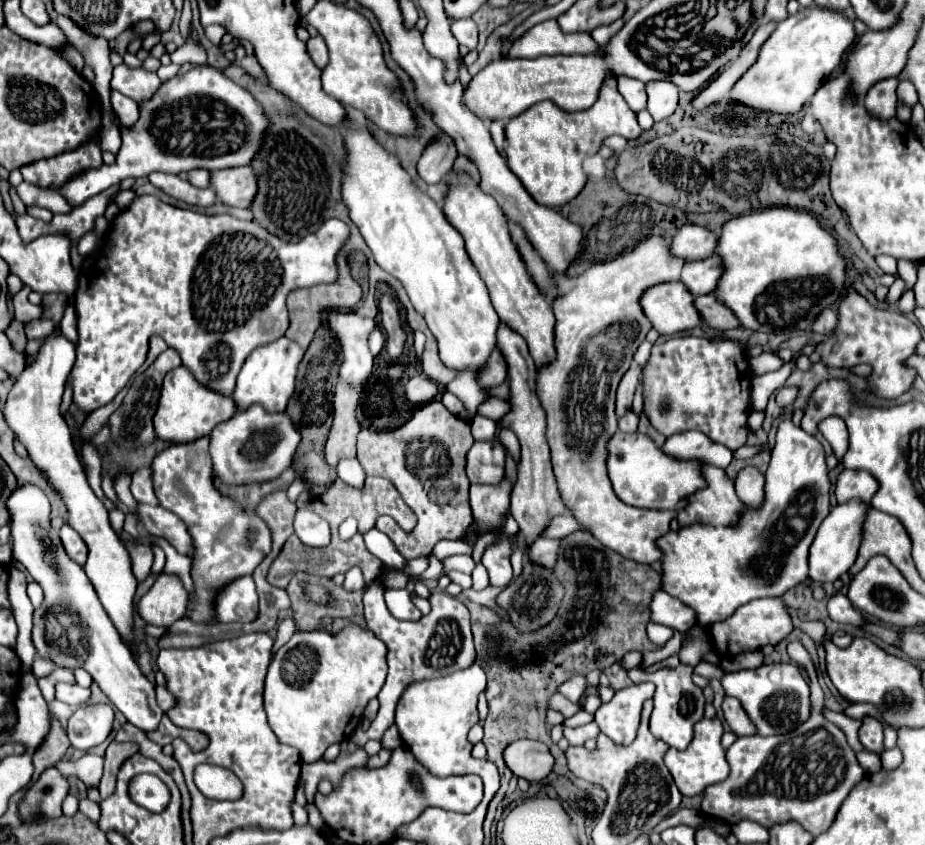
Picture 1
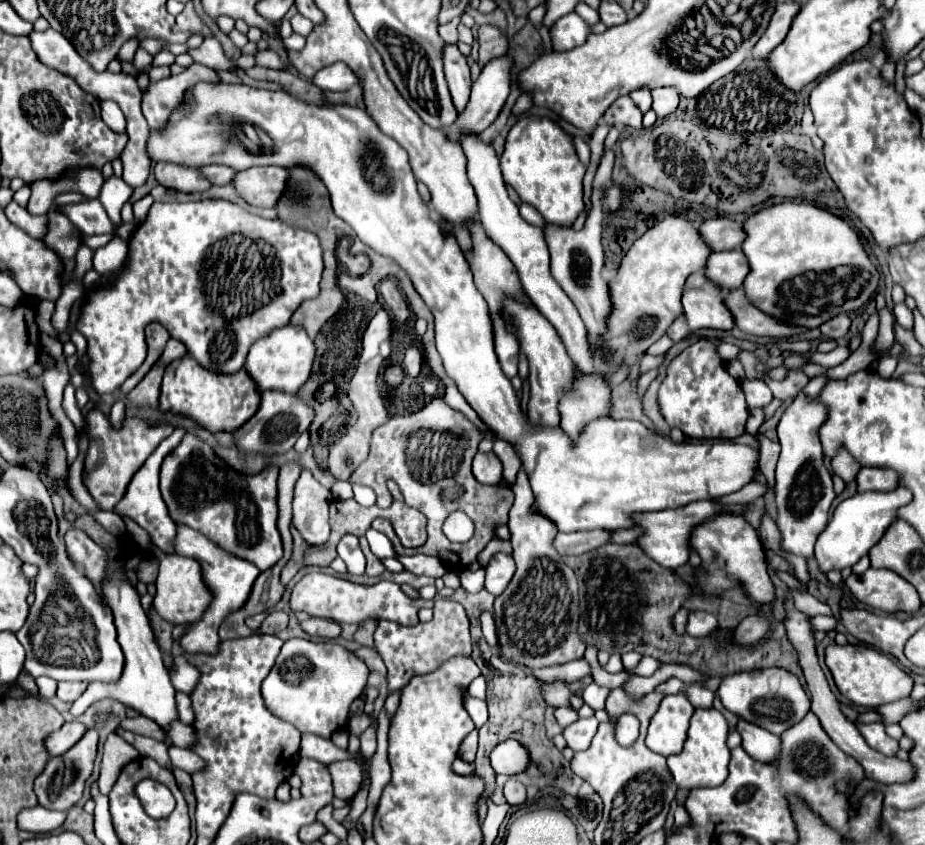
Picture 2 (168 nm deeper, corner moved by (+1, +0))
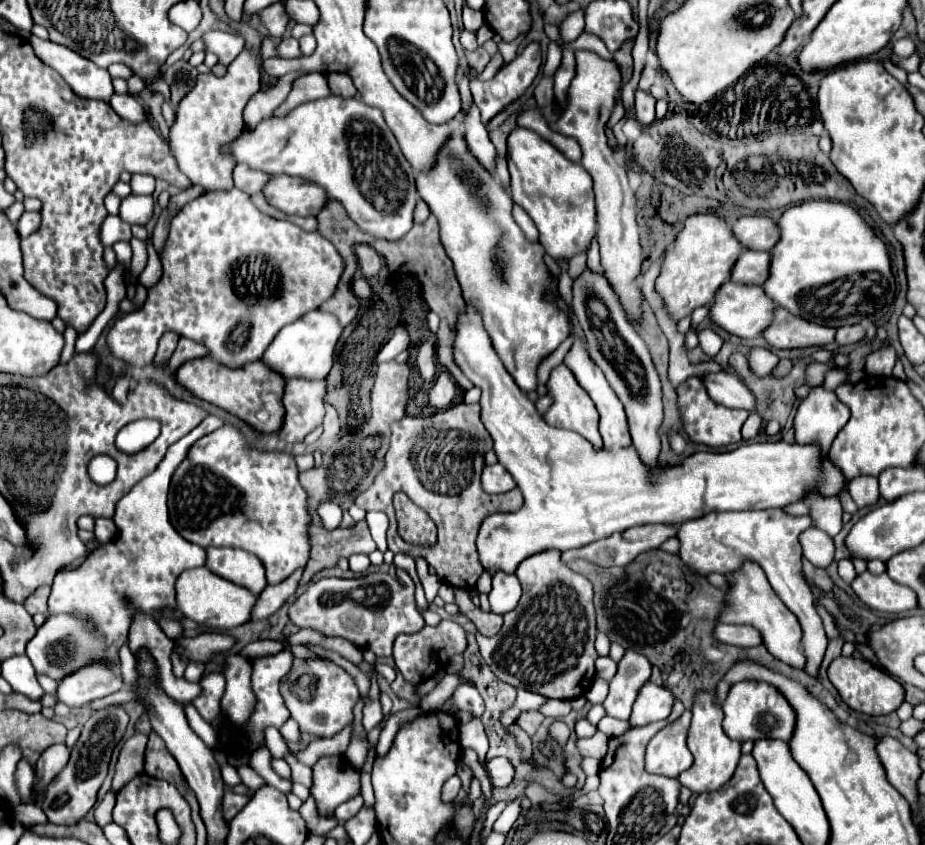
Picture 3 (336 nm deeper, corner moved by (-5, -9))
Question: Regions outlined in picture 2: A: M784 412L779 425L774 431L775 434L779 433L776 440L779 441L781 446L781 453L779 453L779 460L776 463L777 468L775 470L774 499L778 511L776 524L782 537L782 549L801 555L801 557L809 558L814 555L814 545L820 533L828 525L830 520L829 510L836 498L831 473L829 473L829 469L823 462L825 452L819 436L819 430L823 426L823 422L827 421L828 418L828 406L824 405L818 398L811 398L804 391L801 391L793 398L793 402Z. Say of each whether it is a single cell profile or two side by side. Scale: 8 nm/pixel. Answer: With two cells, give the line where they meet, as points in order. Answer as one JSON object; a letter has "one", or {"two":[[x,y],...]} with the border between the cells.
{"A":"one"}

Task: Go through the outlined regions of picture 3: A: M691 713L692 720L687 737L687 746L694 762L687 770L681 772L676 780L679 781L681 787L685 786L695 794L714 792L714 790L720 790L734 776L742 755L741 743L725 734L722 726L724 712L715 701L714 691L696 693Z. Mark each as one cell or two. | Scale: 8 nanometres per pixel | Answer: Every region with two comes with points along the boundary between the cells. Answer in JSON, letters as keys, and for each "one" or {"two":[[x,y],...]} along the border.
{"A":"one"}

